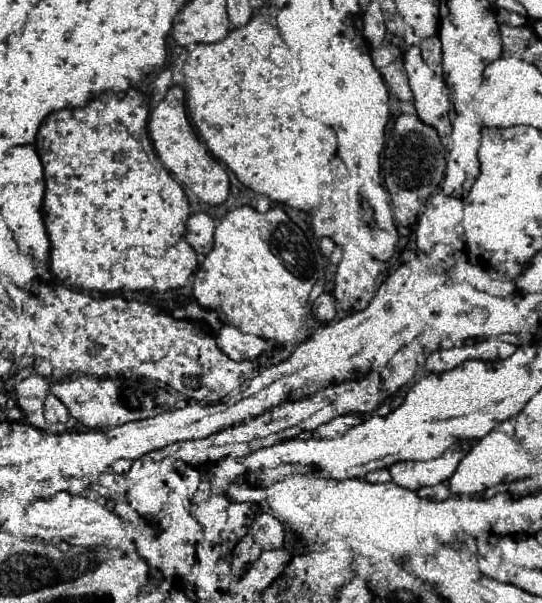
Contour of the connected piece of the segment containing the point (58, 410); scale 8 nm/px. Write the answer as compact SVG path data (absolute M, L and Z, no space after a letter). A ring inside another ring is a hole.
M53 394L47 396L45 400L45 418L47 422L67 422L69 420L69 410L61 400L57 400Z

